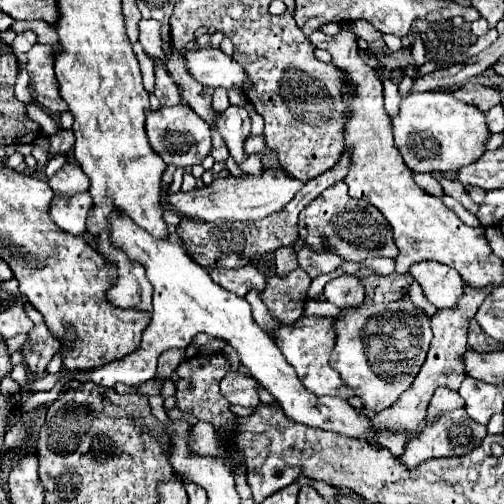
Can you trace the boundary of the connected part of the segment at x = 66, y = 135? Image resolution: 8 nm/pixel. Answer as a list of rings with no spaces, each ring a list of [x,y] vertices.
[[[61,128],[57,134],[51,136],[51,150],[49,150],[49,154],[51,156],[53,154],[65,154],[65,152],[69,152],[73,148],[73,144],[75,144],[73,130],[63,130]]]

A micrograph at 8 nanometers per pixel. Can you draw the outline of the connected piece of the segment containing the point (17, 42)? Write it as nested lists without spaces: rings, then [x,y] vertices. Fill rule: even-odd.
[[[25,30],[25,32],[21,32],[21,34],[13,40],[11,48],[13,48],[15,54],[25,54],[25,52],[35,44],[35,42],[37,42],[35,32],[33,32],[33,30]]]

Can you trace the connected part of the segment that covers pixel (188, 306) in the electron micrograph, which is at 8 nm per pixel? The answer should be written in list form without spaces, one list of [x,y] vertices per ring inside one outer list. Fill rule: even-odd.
[[[113,210],[109,214],[107,232],[111,244],[117,250],[123,250],[129,260],[141,264],[147,270],[147,280],[153,286],[153,316],[151,324],[143,332],[139,348],[131,352],[131,356],[123,356],[123,360],[115,360],[113,364],[105,364],[103,368],[91,368],[91,372],[83,372],[87,380],[103,384],[107,388],[115,386],[117,382],[123,382],[127,386],[139,386],[155,376],[157,358],[161,352],[175,346],[187,348],[197,332],[207,332],[209,336],[223,338],[237,350],[241,364],[245,366],[243,370],[253,376],[279,402],[285,416],[293,422],[339,432],[349,438],[363,438],[375,434],[369,428],[369,418],[355,410],[347,400],[335,396],[319,398],[313,392],[307,392],[299,376],[295,376],[291,364],[287,364],[285,356],[277,348],[275,340],[267,336],[267,332],[263,332],[259,324],[255,324],[247,300],[215,284],[209,274],[199,264],[195,264],[179,244],[155,240],[147,230],[139,228],[125,212],[119,210]]]

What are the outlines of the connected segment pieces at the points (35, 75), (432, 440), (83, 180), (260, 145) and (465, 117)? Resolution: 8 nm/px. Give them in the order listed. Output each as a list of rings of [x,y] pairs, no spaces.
[[[35,44],[27,52],[27,72],[29,72],[29,90],[31,96],[53,114],[67,110],[65,100],[59,96],[59,84],[55,84],[53,72],[53,50],[47,44]]]
[[[463,410],[445,412],[433,424],[425,426],[425,430],[419,436],[415,436],[407,442],[407,448],[405,448],[405,454],[401,456],[401,460],[407,468],[417,468],[421,462],[427,462],[427,460],[433,460],[433,458],[463,456],[463,454],[475,450],[483,442],[485,434],[487,434],[487,426],[477,424]]]
[[[67,162],[61,170],[57,170],[57,174],[49,180],[51,190],[57,196],[75,196],[79,192],[87,192],[89,190],[89,180],[85,176],[85,172],[79,168],[79,164],[75,162]]]
[[[249,136],[245,141],[245,153],[247,156],[252,154],[259,154],[259,152],[263,152],[267,148],[267,144],[265,144],[265,140],[263,140],[263,136]]]
[[[413,92],[401,100],[399,116],[393,118],[393,136],[395,136],[397,150],[401,152],[405,164],[413,172],[433,172],[433,170],[455,172],[461,166],[467,166],[479,160],[479,156],[485,152],[485,144],[491,132],[485,122],[485,112],[481,112],[473,104],[465,104],[453,98],[451,92]]]

